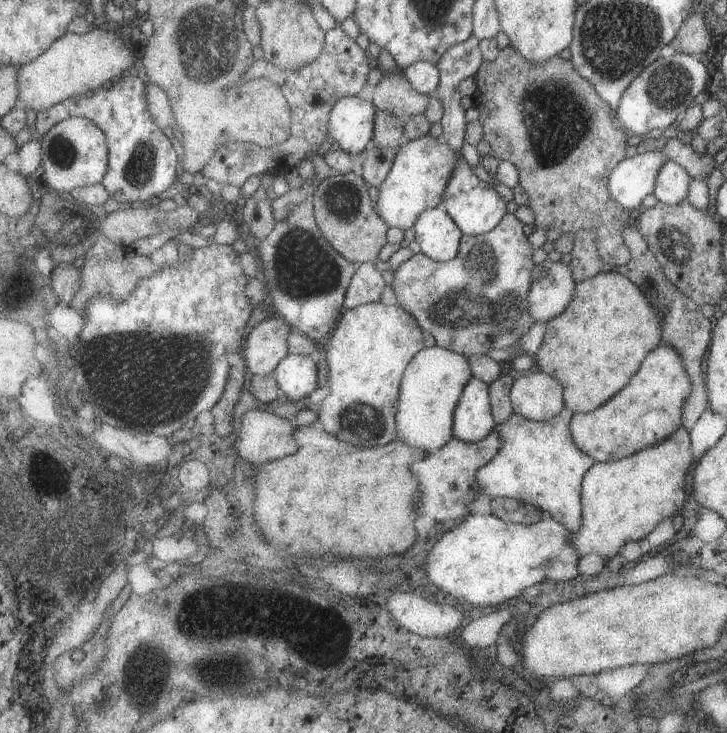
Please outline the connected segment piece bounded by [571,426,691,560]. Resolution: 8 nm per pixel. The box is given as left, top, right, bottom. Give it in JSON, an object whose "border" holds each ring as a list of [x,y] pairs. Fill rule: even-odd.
{"border":[[[681,426],[669,438],[630,456],[593,464],[582,479],[581,526],[571,532],[577,558],[597,554],[607,560],[617,559],[625,542],[641,541],[663,518],[679,514],[686,500],[690,471],[689,431]]]}

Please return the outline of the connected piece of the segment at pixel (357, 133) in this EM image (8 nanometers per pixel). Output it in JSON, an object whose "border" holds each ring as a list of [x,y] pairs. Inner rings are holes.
{"border":[[[359,96],[339,100],[329,118],[329,140],[347,153],[361,153],[374,141],[377,106]]]}

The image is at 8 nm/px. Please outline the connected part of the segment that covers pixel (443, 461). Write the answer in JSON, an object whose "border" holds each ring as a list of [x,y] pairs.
{"border":[[[496,430],[491,432],[487,439],[477,443],[467,443],[454,437],[444,448],[437,453],[432,453],[424,460],[415,462],[411,466],[413,476],[421,484],[421,500],[418,501],[419,517],[429,517],[435,523],[443,520],[457,520],[469,516],[469,504],[475,500],[482,499],[483,490],[479,488],[477,482],[477,472],[479,468],[487,466],[495,456],[501,452],[503,442],[501,434]]]}

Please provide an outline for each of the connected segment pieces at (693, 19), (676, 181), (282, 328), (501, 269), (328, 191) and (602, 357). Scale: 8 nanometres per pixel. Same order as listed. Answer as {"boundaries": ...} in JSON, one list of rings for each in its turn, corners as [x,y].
{"boundaries":[[[[697,12],[690,13],[679,26],[676,40],[669,44],[680,54],[698,57],[710,44],[708,29],[703,22],[703,15]]],[[[665,160],[655,176],[653,196],[658,202],[673,205],[679,204],[687,196],[689,186],[689,174],[675,162]]],[[[277,315],[260,322],[245,340],[244,351],[245,364],[250,376],[268,376],[287,359],[289,352],[289,336],[295,329]]],[[[507,214],[507,216],[501,220],[501,224],[494,230],[491,230],[491,232],[483,235],[465,235],[462,239],[459,256],[451,261],[435,261],[422,252],[413,255],[393,272],[392,279],[390,280],[391,286],[393,286],[395,292],[397,292],[398,305],[407,310],[412,316],[415,316],[415,320],[419,322],[421,328],[429,332],[438,345],[442,348],[463,354],[465,357],[473,356],[473,354],[486,355],[489,350],[502,349],[504,351],[505,348],[509,348],[509,346],[515,346],[515,344],[529,332],[529,328],[536,323],[535,318],[531,316],[529,308],[529,292],[531,292],[531,284],[533,284],[534,271],[537,266],[533,260],[535,248],[533,248],[533,244],[529,242],[529,238],[527,238],[528,236],[525,234],[525,230],[523,230],[523,225],[523,222],[521,222],[515,214]]],[[[355,172],[332,173],[313,194],[316,220],[325,238],[346,260],[358,266],[375,263],[379,259],[383,246],[388,242],[388,231],[391,228],[376,211],[367,184],[363,176]]],[[[599,272],[595,274],[593,278],[587,278],[582,282],[577,282],[573,288],[573,298],[571,298],[571,305],[567,308],[566,312],[559,314],[556,318],[549,321],[546,325],[546,333],[544,334],[544,341],[540,346],[540,349],[534,355],[535,368],[541,370],[543,373],[553,376],[563,384],[564,399],[566,400],[566,408],[571,410],[572,414],[575,413],[587,413],[595,411],[595,408],[601,406],[610,400],[621,388],[626,387],[631,380],[631,376],[637,372],[641,360],[647,356],[647,352],[651,352],[653,348],[657,347],[661,340],[661,318],[657,316],[657,312],[651,308],[651,304],[647,302],[647,298],[641,294],[639,288],[635,288],[635,284],[631,282],[627,277],[612,272]]]]}

